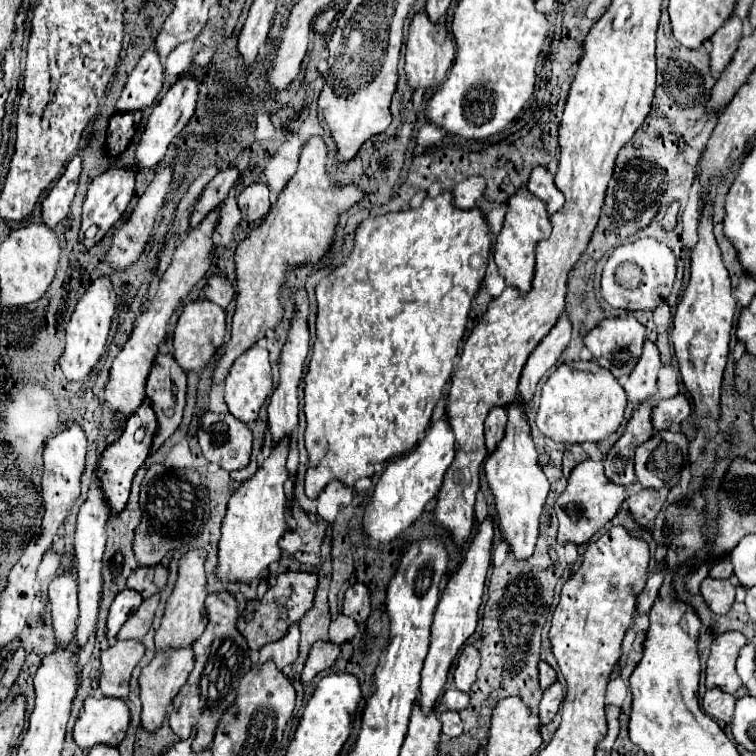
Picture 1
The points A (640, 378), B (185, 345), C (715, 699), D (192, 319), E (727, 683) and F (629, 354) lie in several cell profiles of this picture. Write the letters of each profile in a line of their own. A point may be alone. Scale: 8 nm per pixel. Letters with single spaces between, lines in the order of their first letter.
A
B D
C
E
F

